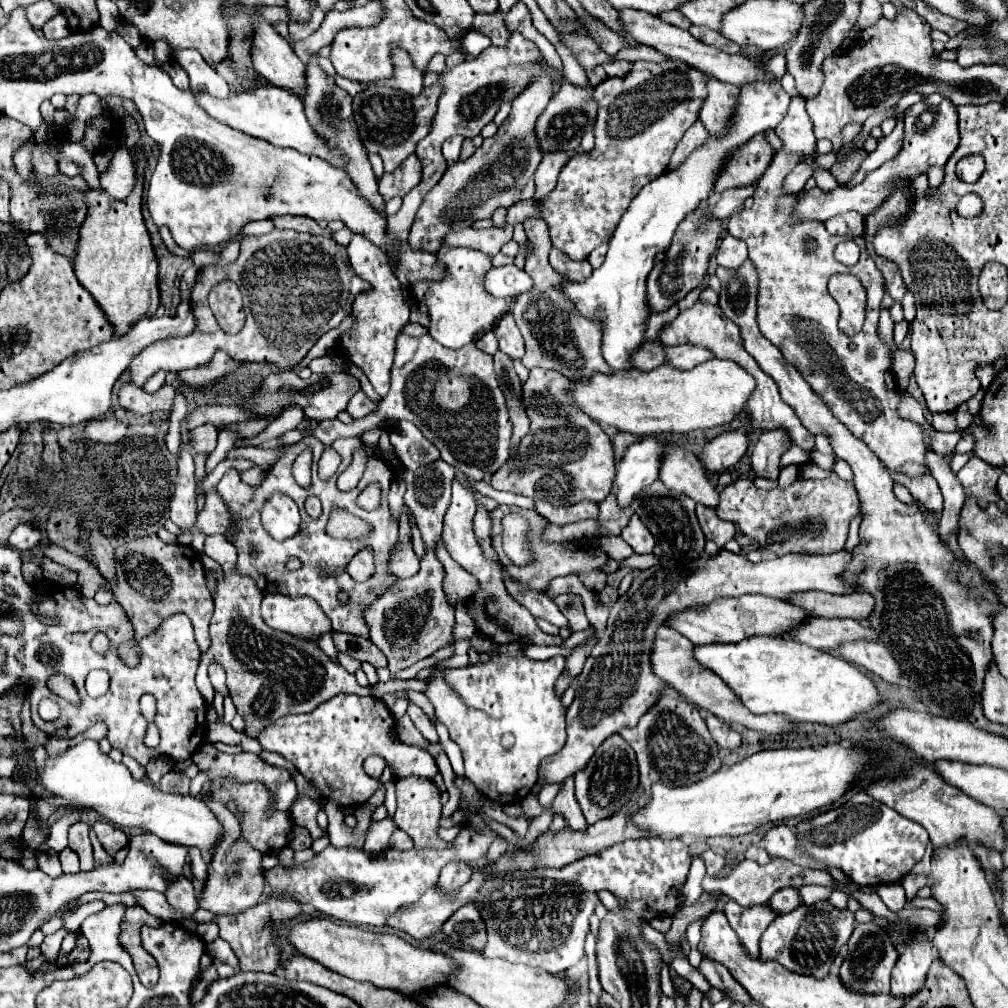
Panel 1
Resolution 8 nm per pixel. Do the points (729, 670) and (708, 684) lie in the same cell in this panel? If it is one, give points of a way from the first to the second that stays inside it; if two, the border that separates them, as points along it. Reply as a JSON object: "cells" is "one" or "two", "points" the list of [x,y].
{"cells":"two","points":[[694,647],[694,661],[700,667],[707,668],[708,671],[719,676],[729,688],[733,689],[734,695],[743,703],[745,708]]}

